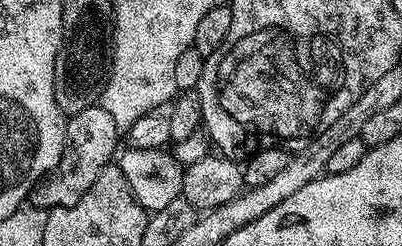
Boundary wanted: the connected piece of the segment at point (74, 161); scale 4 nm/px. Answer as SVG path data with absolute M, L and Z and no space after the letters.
M100 105L88 107L83 113L68 116L65 124L65 144L61 160L45 178L39 180L29 192L28 202L34 207L73 207L95 185L95 177L104 167L110 166L118 154L117 138L119 132L111 113Z

